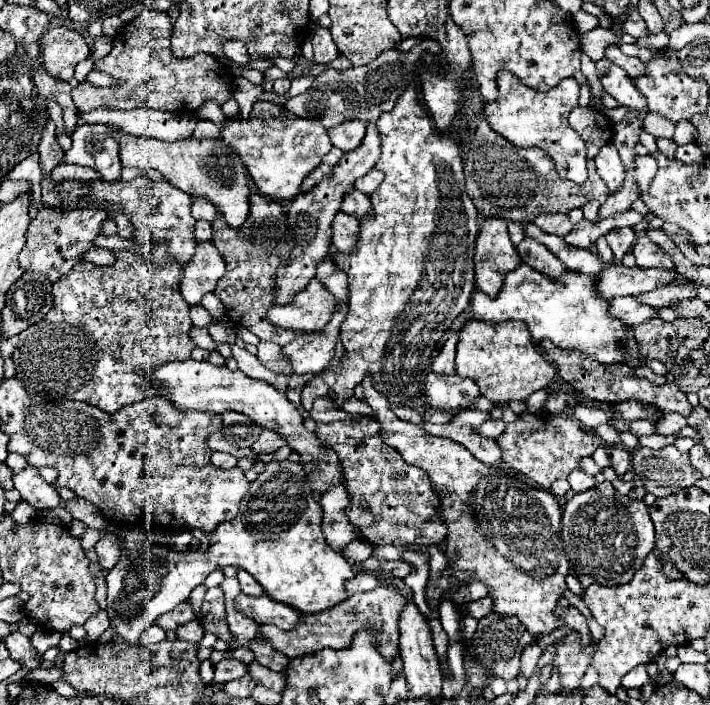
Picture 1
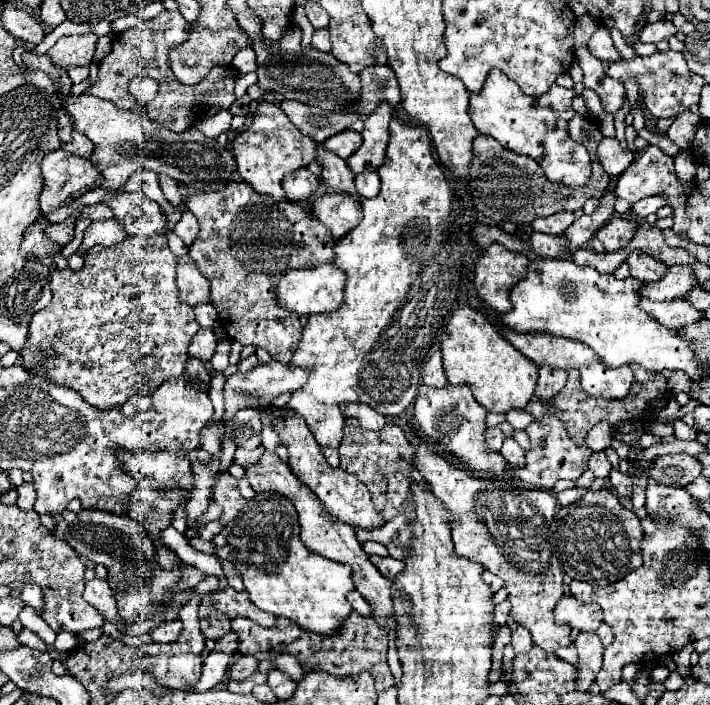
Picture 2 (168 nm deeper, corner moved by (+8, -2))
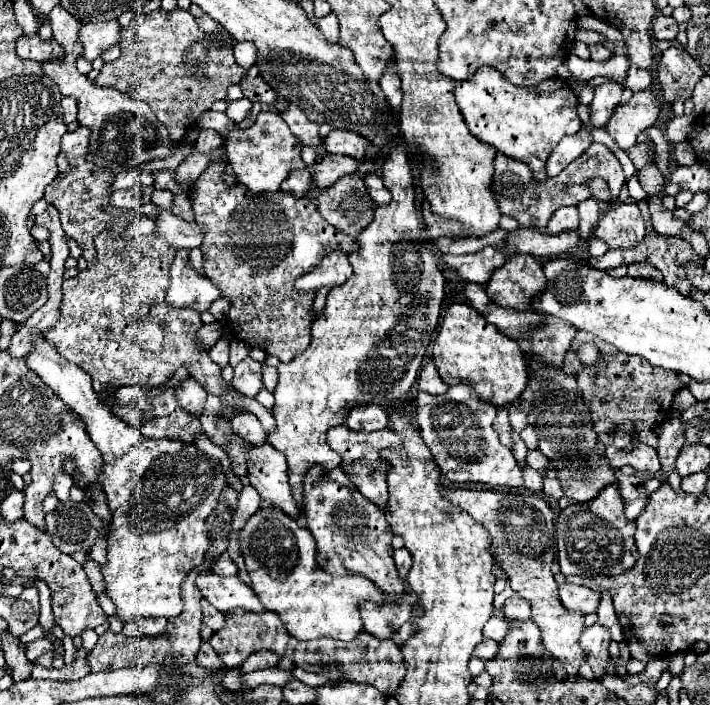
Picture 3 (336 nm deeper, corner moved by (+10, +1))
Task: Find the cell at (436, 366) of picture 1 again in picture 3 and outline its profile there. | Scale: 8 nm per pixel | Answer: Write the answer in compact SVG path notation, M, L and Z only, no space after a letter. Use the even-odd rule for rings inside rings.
M428 363L428 365L420 371L418 389L424 391L424 393L430 393L430 395L442 395L444 391L448 391L448 387L446 387L446 383L440 379L434 363Z

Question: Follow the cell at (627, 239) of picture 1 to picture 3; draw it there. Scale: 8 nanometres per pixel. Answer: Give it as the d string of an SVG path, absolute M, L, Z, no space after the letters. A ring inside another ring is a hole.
M620 203L606 211L598 221L594 235L612 249L630 249L646 235L646 225L636 203Z

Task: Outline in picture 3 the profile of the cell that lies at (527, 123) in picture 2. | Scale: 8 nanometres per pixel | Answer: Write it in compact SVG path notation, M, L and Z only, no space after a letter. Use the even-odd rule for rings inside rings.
M480 67L480 69L472 75L472 79L466 79L466 81L456 81L456 89L454 89L454 93L456 93L458 107L460 107L462 115L464 115L464 121L466 121L466 125L468 125L470 133L472 133L474 137L478 137L480 141L484 141L484 143L494 145L500 153L504 153L504 155L508 155L508 157L512 157L512 159L516 159L516 161L526 163L526 165L534 171L534 177L536 177L536 179L540 179L540 181L544 181L544 179L546 179L546 159L550 157L552 149L560 143L560 139L562 139L564 135L576 135L576 133L582 129L582 121L580 121L578 111L576 111L576 109L578 109L578 97L574 95L574 91L572 91L572 87L570 87L570 83L568 83L566 79L552 77L552 79L544 79L544 83L538 83L536 87L516 87L516 85L512 85L510 81L506 81L506 79L504 79L504 75L502 75L498 69L494 69L494 67Z

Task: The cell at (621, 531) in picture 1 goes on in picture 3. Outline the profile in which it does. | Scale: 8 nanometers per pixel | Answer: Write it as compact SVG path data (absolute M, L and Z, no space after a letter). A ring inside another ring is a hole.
M606 487L590 503L574 503L564 511L558 511L556 517L556 559L562 565L562 571L568 575L618 575L626 569L632 569L638 557L634 545L636 523L626 519L624 501L616 487Z

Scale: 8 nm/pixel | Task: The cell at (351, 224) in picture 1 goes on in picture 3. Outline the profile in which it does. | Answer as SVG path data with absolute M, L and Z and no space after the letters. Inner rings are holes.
M358 173L344 175L332 187L320 191L316 205L320 215L346 235L358 235L372 223L376 211L376 203L372 203Z

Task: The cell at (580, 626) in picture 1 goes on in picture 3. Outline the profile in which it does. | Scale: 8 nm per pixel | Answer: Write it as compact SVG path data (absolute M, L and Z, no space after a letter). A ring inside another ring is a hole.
M562 583L558 589L560 589L562 605L566 609L582 611L582 613L592 613L598 609L598 601L600 601L598 591L592 591L584 585L570 585L570 583Z

